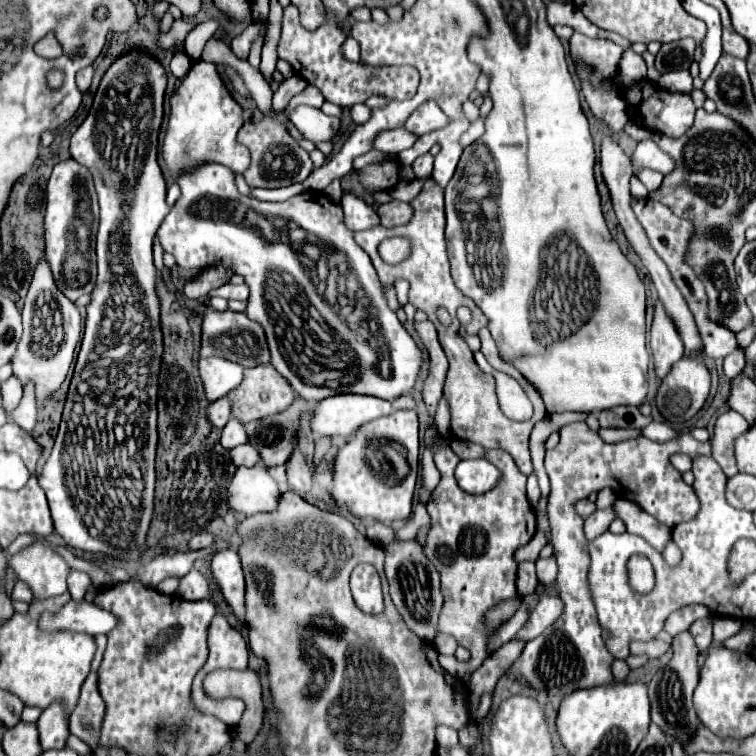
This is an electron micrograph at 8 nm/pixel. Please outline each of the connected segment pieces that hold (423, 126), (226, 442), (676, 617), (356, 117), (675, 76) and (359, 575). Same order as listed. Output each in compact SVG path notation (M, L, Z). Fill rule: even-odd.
M427 100L409 116L409 120L405 122L403 128L417 134L417 136L421 136L421 134L443 128L443 124L447 124L447 116L439 108L437 100Z
M231 418L227 422L227 426L223 428L223 434L221 434L221 444L223 448L235 448L239 444L245 444L249 438L247 438L247 432L245 432L245 426L243 422L239 422L237 418Z
M687 606L669 616L669 620L665 622L665 630L671 636L677 636L679 632L685 632L697 618L705 618L705 616L709 616L709 612L703 606Z
M355 104L355 106L351 106L351 120L353 120L355 124L363 124L363 122L367 120L369 112L371 112L371 110L369 110L365 104Z
M681 70L681 72L667 72L659 78L659 86L667 92L683 92L683 94L689 94L693 90L693 80L691 80L691 74L687 70Z
M357 566L351 574L351 592L355 598L355 604L369 614L383 612L383 596L381 596L381 584L379 574L373 566Z

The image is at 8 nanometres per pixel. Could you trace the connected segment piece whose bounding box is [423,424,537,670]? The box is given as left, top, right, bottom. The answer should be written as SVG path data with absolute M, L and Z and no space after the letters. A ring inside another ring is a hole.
M429 424L425 432L425 446L433 452L441 480L427 502L431 528L423 544L423 552L441 576L443 608L437 620L437 632L449 634L457 640L457 644L469 648L471 670L477 670L487 658L485 644L489 640L483 626L483 614L497 602L517 596L517 562L513 560L513 552L533 538L537 524L535 512L525 496L527 478L515 468L515 462L507 456L507 452L487 449L486 460L501 468L503 480L499 482L499 488L481 496L471 496L455 482L453 472L459 462L457 454L449 446L439 446L439 440L441 434L437 432L437 426Z

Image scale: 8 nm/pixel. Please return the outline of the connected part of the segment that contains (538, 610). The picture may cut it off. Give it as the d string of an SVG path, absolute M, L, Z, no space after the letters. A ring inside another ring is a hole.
M543 584L537 588L537 594L541 596L537 606L533 608L533 612L531 612L529 620L525 622L525 626L515 636L523 642L527 642L531 638L537 638L547 626L551 626L561 616L561 610L563 610L563 602L559 600L559 596L549 594Z

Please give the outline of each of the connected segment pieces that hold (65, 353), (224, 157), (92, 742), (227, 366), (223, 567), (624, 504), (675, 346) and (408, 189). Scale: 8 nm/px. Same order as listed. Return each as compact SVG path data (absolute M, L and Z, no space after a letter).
M41 260L35 268L35 274L33 274L33 280L29 286L29 294L27 294L25 306L23 306L23 338L11 360L13 376L17 376L21 380L21 384L33 382L37 410L43 410L47 400L63 384L79 338L81 338L79 310L65 294L59 292L59 288L53 282L47 262Z
M199 62L193 64L189 74L183 78L175 96L171 96L171 112L165 128L163 140L163 160L173 178L183 172L193 172L197 166L207 162L217 162L227 166L233 174L243 174L249 166L249 152L243 144L235 140L239 128L243 126L241 106L233 100L223 80L219 78L215 64Z
M91 672L81 688L81 698L75 710L71 712L71 720L69 720L71 734L87 742L91 750L97 750L103 716L105 716L105 702L97 688L97 672Z
M211 356L199 360L199 374L205 384L205 394L209 402L215 402L235 390L243 380L245 368L231 360Z
M221 550L211 560L211 570L221 586L221 592L235 616L243 620L243 596L245 596L245 576L241 568L241 558L235 550Z
M617 498L613 502L613 510L615 510L617 518L621 518L625 522L627 532L645 538L659 552L665 548L667 540L671 538L671 530L665 524L659 524L653 516L649 516L635 502L625 500L625 498Z
M661 300L655 302L655 314L653 314L653 326L651 326L651 352L655 362L655 372L659 378L663 378L671 366L683 358L683 340L679 336L675 320L667 314Z
M419 178L419 180L411 180L411 182L399 182L389 194L391 194L395 200L409 202L409 200L413 200L413 198L421 192L423 184L425 184L423 178Z

